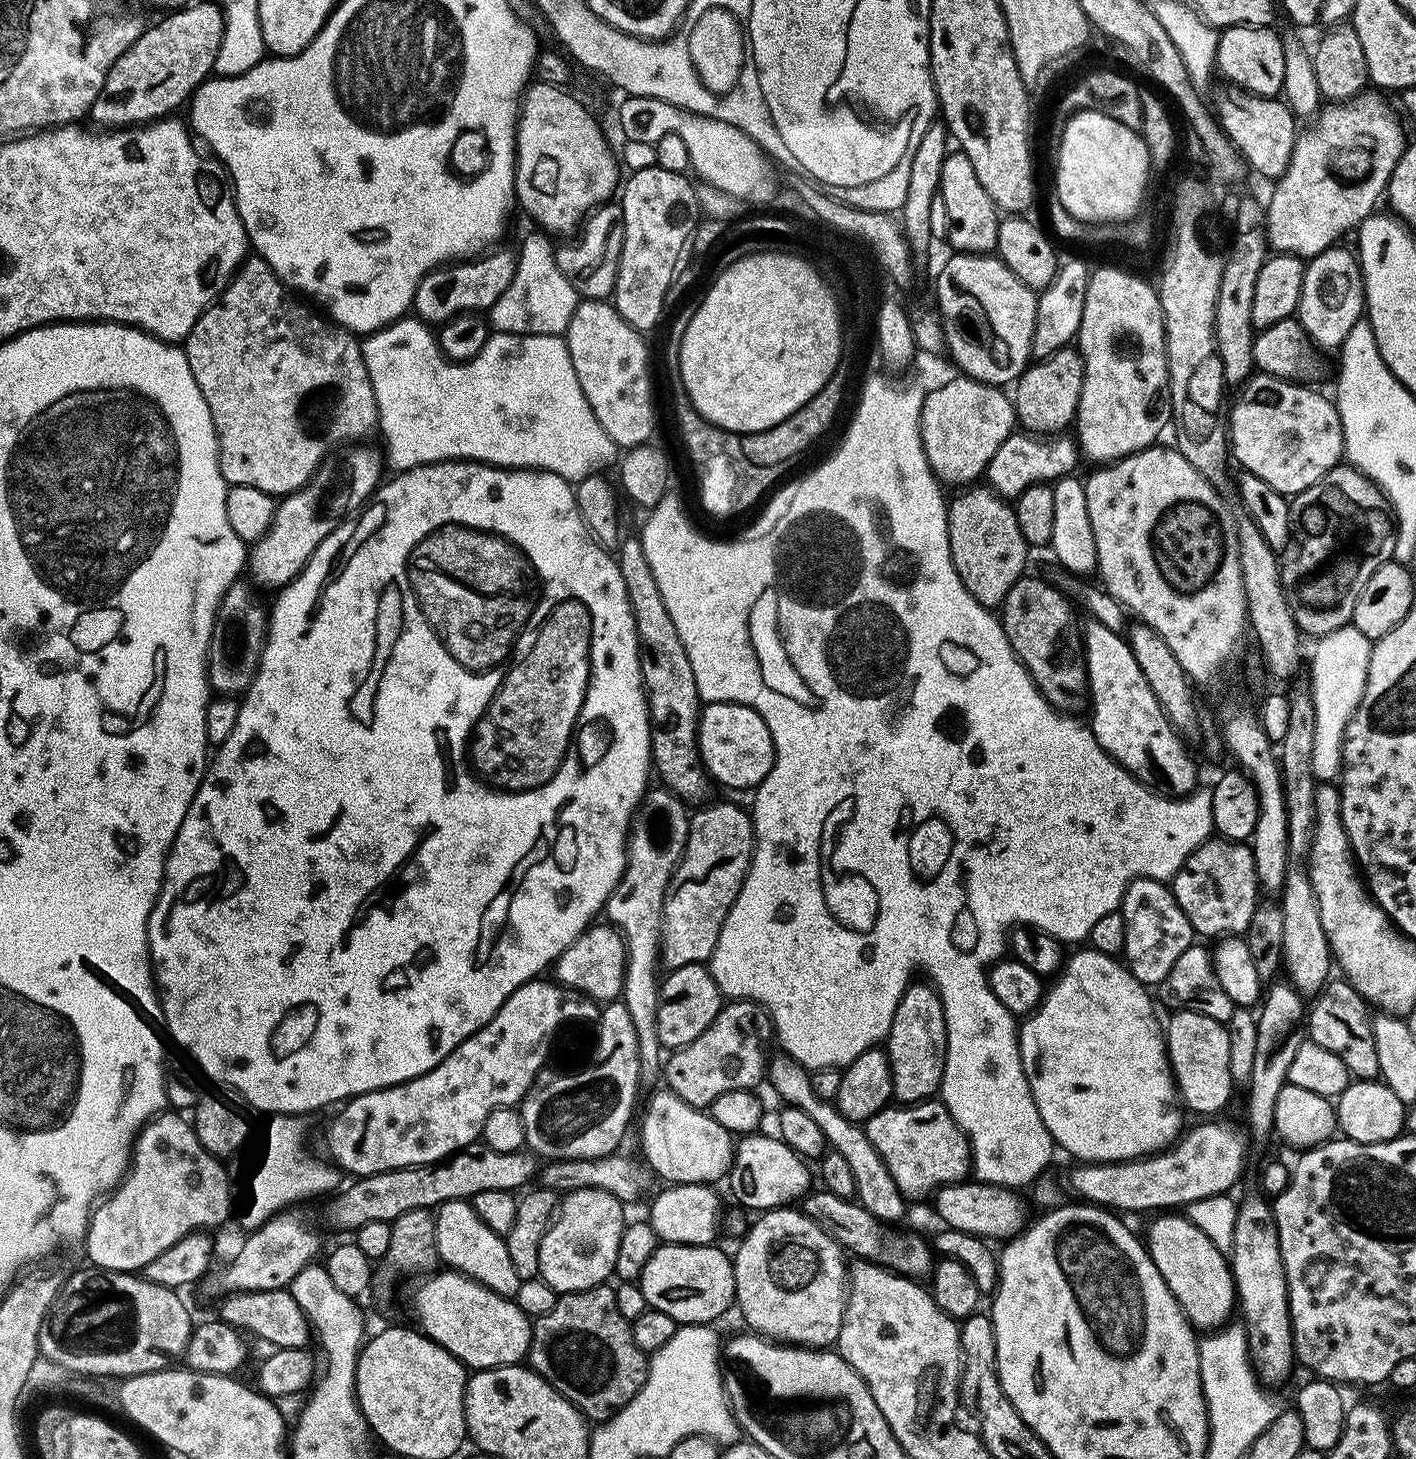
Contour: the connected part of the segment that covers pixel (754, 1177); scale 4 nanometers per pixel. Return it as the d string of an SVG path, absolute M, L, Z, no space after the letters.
M745 1135L735 1145L730 1173L730 1180L733 1180L733 1194L738 1199L744 1200L747 1198L748 1192L755 1190L757 1184L769 1196L767 1207L772 1210L781 1207L784 1201L796 1199L799 1201L801 1198L807 1197L813 1185L811 1186L811 1174L804 1169L805 1161L797 1156L791 1146L784 1143L783 1139L771 1140L770 1137L762 1135Z

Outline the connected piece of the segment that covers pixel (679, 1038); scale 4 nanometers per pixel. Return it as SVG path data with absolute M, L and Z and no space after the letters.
M703 964L675 969L669 976L672 977L669 980L667 977L660 989L658 1038L661 1049L679 1050L702 1038L705 1030L716 1021L722 1007L722 997L716 979Z

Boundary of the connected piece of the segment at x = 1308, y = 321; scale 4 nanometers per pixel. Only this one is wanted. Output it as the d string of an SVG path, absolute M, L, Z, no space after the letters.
M1333 246L1322 255L1307 261L1304 270L1298 321L1320 350L1343 348L1350 330L1366 316L1364 273L1360 271L1360 261L1353 253L1351 256L1346 249L1340 247L1344 246Z

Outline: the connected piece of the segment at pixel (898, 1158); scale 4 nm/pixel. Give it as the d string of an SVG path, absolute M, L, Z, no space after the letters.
M943 1102L900 1106L897 1112L894 1109L889 1106L868 1121L866 1133L903 1197L913 1202L969 1179L972 1149L968 1137Z

